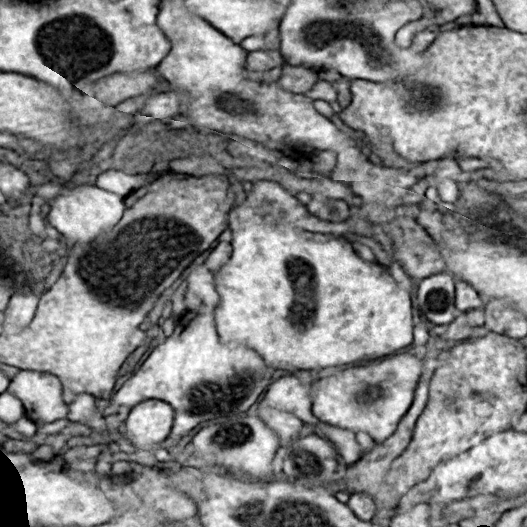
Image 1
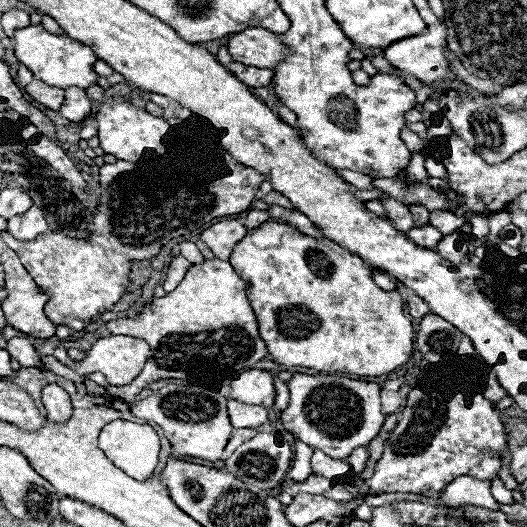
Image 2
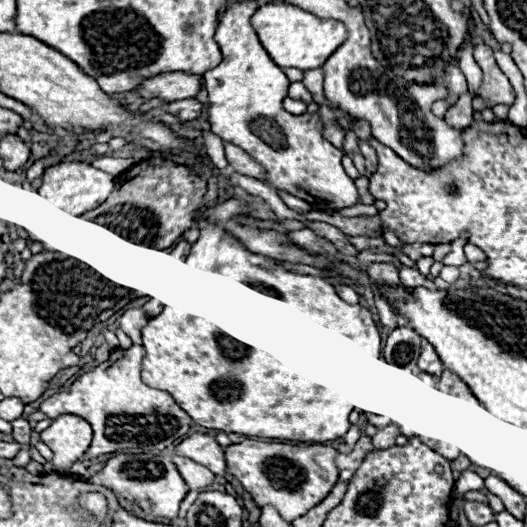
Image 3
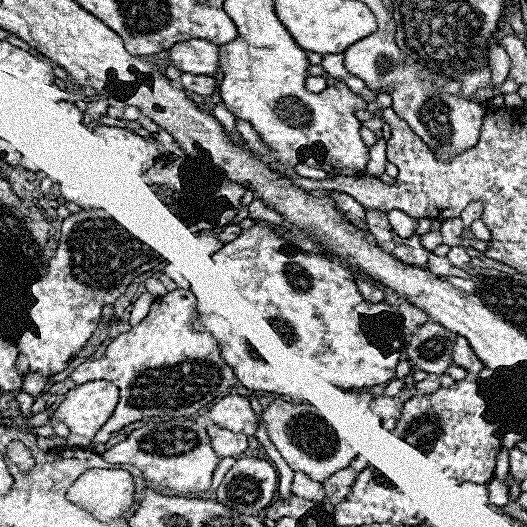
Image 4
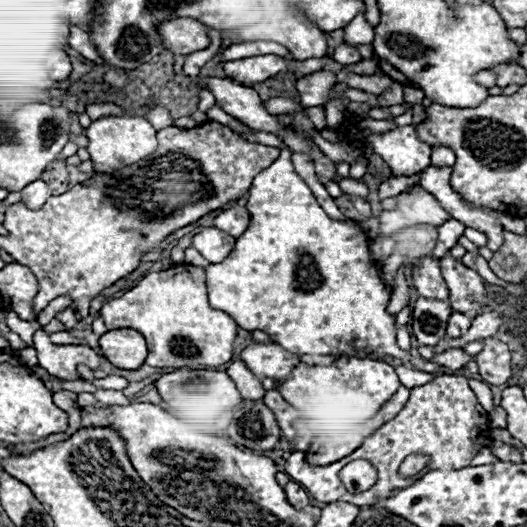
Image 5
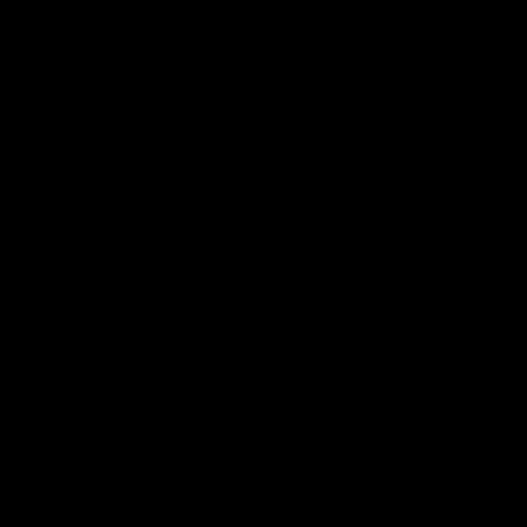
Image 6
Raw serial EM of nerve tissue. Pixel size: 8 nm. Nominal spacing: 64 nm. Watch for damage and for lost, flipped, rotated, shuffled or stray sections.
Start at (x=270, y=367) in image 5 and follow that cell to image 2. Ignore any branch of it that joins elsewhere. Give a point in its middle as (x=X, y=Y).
(x=257, y=387)

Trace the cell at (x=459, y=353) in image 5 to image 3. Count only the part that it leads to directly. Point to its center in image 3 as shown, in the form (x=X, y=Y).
(x=386, y=438)

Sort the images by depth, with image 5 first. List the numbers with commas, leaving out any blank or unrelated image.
5, 1, 3, 4, 2

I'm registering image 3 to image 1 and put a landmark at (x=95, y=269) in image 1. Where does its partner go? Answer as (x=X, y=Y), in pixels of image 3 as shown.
(x=49, y=283)

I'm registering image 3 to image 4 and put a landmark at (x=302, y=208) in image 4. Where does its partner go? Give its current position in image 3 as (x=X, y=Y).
(x=254, y=222)

